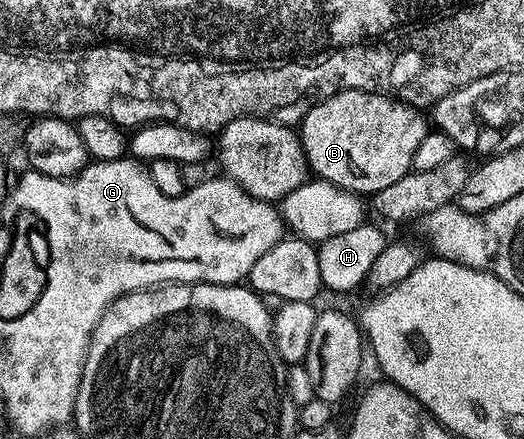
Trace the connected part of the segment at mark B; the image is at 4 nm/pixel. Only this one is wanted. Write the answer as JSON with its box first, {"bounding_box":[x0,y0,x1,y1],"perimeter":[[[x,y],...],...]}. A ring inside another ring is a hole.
{"bounding_box":[299,91,431,197],"perimeter":[[[337,91],[334,95],[322,98],[320,101],[314,102],[305,118],[299,124],[299,134],[301,144],[305,150],[305,156],[309,161],[309,167],[312,174],[318,179],[325,179],[328,183],[334,183],[336,187],[342,187],[348,191],[355,191],[362,197],[373,197],[377,192],[387,189],[387,185],[395,185],[395,181],[399,181],[399,177],[409,174],[413,170],[413,158],[415,157],[415,149],[419,149],[419,144],[423,141],[423,137],[427,137],[427,133],[431,129],[431,123],[428,118],[426,120],[413,107],[408,107],[405,103],[400,103],[400,98],[390,97],[385,93],[375,91]]]}

